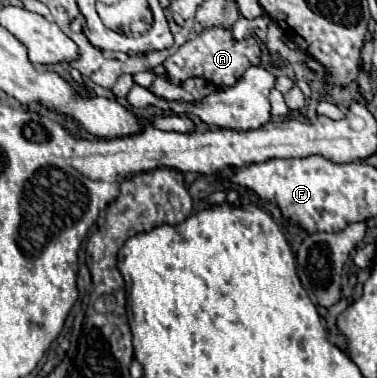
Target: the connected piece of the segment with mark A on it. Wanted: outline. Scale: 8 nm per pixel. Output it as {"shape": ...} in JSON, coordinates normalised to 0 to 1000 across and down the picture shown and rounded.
{"shape":[[[565,74],[565,79],[533,85],[528,95],[507,101],[496,116],[485,116],[454,153],[443,153],[443,164],[432,175],[443,180],[448,212],[464,222],[491,206],[507,206],[507,201],[533,201],[576,228],[618,228],[660,175],[687,175],[687,169],[692,169],[692,132],[687,132],[687,116],[676,101],[623,111],[613,101],[613,79]]]}

